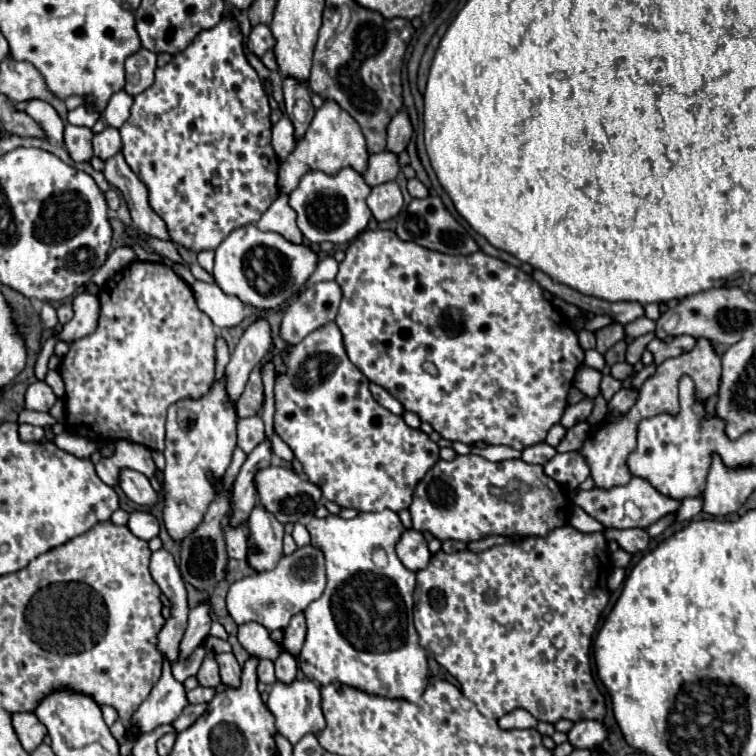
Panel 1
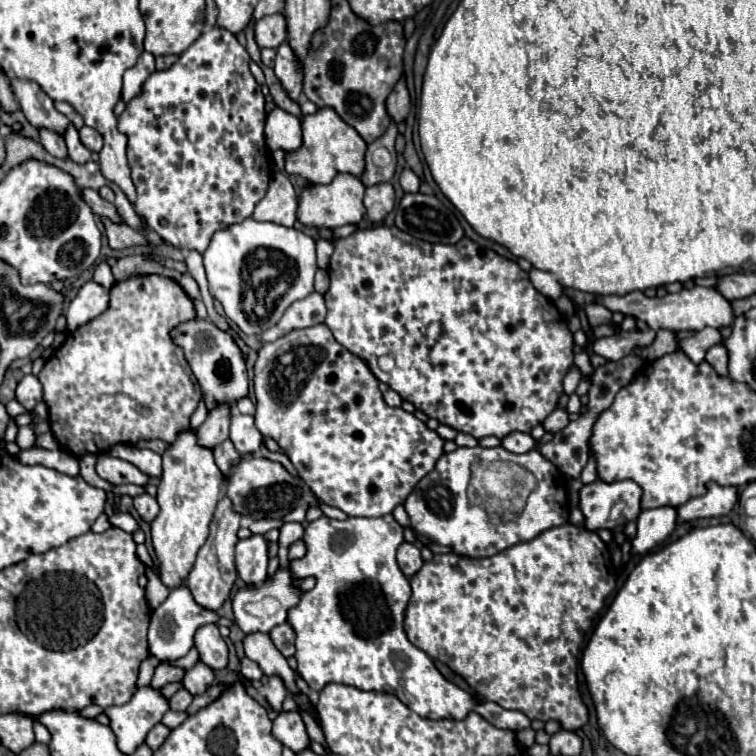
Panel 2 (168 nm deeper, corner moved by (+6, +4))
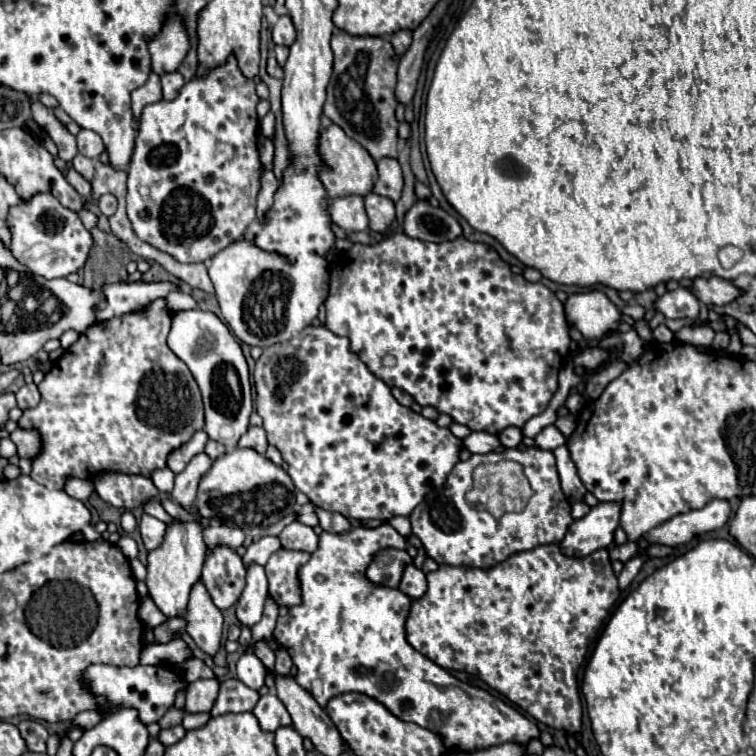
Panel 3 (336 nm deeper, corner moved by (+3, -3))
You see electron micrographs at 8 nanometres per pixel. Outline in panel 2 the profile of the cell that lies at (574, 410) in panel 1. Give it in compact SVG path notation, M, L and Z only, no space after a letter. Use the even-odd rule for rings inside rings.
M554 409L542 423L542 427L548 431L548 433L558 433L562 431L562 427L568 425L568 411L566 409Z

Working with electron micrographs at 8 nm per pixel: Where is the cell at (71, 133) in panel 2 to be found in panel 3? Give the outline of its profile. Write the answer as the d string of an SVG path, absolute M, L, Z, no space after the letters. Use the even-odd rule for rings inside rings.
M77 154L71 162L71 166L85 178L85 180L91 180L93 178L93 172L95 172L95 164L91 158L85 158L83 154Z

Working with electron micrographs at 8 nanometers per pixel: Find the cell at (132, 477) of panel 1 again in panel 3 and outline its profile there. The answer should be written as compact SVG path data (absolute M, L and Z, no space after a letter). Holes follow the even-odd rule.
M143 514L141 522L139 522L139 530L141 530L141 536L143 536L145 548L153 550L163 542L165 522L161 522L161 520L157 520L157 518L149 516L149 514Z

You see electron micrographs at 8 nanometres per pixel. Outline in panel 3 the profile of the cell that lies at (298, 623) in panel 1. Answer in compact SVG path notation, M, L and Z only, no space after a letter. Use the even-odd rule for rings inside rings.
M277 648L275 650L275 672L277 674L289 674L289 670L291 670L291 666L293 666L293 662L291 662L291 658L289 658L289 654L287 654L287 650L285 648Z

